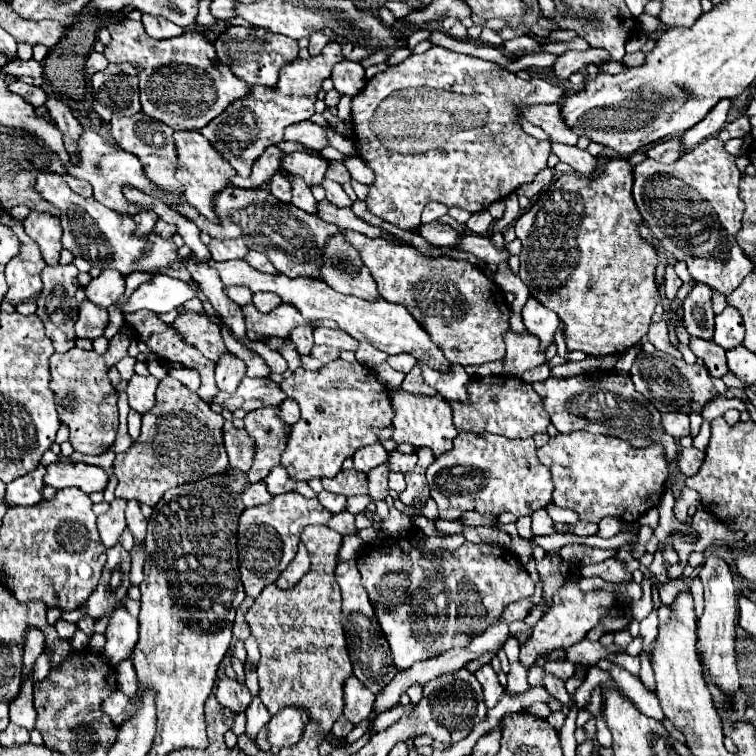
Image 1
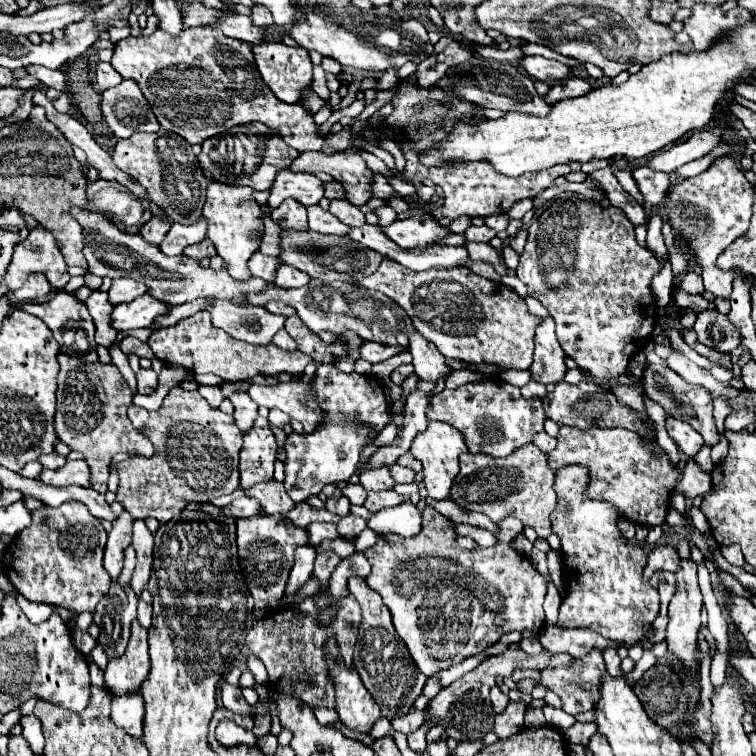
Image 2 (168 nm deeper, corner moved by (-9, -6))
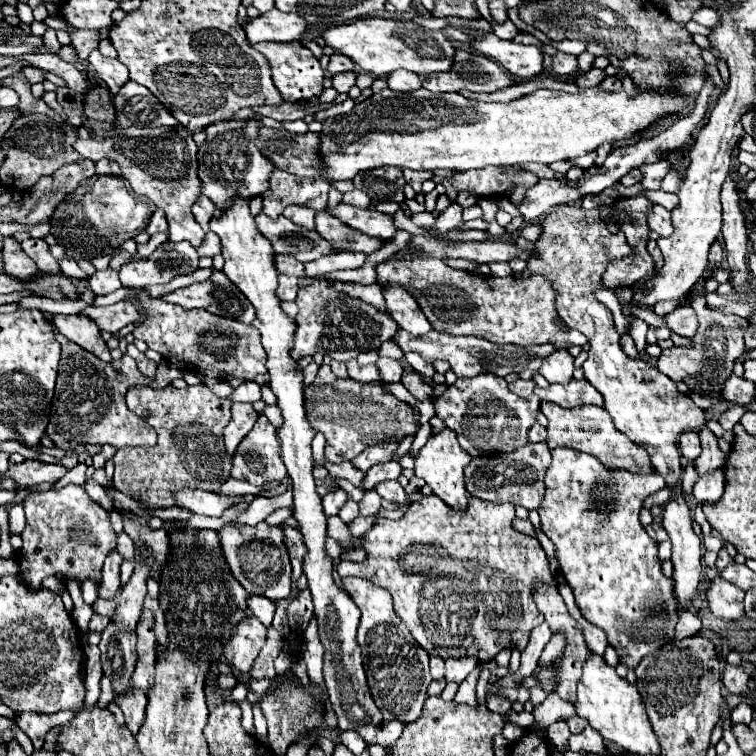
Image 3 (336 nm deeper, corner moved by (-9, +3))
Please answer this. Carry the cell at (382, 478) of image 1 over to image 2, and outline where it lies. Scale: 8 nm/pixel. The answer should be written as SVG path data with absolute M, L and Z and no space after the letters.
M389 489L389 491L367 491L365 507L375 513L375 511L381 511L387 507L395 507L399 503L403 503L403 497L397 495L393 489Z

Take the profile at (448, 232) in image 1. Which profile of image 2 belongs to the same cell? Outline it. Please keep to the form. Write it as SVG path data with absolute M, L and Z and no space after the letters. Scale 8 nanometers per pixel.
M421 215L403 221L393 221L389 227L385 227L385 235L389 235L389 239L393 239L399 247L413 249L431 247L451 235L451 231L449 227L439 225L435 219L429 219L429 215Z

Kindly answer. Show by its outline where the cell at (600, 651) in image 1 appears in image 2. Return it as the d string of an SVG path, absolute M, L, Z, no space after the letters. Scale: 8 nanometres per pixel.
M507 649L501 655L489 657L483 663L479 663L473 671L465 673L461 679L453 681L449 687L443 687L427 705L425 709L425 721L423 725L437 719L437 725L445 729L447 737L451 737L457 743L463 741L477 741L483 739L487 733L491 733L495 723L495 713L489 699L489 689L497 683L499 677L511 677L515 669L547 669L547 667L569 667L575 661L569 653L549 653L541 651L539 655L527 655L523 649Z

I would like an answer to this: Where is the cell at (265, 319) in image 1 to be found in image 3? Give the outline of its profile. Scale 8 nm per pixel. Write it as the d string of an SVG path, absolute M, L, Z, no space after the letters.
M213 270L205 282L195 282L187 288L163 294L161 298L185 310L203 308L211 314L237 318L245 324L253 322L253 306L249 306L241 290L237 290L237 286L233 286L233 282L229 282L229 278L225 278L225 274L219 270Z

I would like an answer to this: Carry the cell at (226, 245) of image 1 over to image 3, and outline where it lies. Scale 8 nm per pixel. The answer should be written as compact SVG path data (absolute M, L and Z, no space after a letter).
M277 256L277 270L279 274L293 274L297 278L305 276L305 266L291 256Z

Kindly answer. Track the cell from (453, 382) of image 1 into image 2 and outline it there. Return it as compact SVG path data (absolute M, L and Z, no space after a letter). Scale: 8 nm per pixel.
M413 333L409 337L409 353L413 355L413 367L419 379L437 385L449 377L451 367L447 365L447 359L421 333Z

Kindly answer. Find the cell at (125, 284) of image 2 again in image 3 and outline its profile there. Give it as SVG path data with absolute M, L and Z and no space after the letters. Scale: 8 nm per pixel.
M165 242L149 258L129 262L121 268L123 286L145 288L151 284L167 284L179 274L191 274L199 268L199 254L189 242Z

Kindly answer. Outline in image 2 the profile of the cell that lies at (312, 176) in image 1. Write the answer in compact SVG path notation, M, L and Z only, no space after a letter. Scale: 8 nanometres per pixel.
M283 169L277 173L271 187L269 205L279 207L287 197L297 199L305 207L317 205L323 197L323 181L319 181L313 173L293 173Z

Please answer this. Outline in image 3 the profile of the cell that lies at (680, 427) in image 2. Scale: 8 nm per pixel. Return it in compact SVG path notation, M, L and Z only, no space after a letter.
M689 432L689 434L681 434L679 438L679 450L681 450L681 456L689 462L693 462L699 454L701 454L701 442L699 442L699 436Z

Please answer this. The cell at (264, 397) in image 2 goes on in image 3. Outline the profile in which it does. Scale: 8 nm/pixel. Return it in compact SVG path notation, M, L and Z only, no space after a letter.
M327 364L321 366L317 380L305 388L305 404L309 422L313 422L313 428L327 440L325 460L333 464L353 460L363 452L363 448L373 444L389 444L393 440L403 442L407 436L415 436L419 430L415 410L383 390L379 382L363 384L351 378L341 380Z

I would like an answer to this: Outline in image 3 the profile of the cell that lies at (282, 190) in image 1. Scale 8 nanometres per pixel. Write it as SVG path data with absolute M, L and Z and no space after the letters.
M287 206L283 212L293 224L307 228L307 230L315 230L315 210L309 208L301 208L301 206Z

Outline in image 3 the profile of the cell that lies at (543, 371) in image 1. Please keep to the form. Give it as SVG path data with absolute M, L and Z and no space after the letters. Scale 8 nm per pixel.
M517 378L515 382L509 384L509 390L511 390L513 394L521 396L521 398L527 398L527 396L533 394L533 390L535 390L535 382L533 382L533 380L521 380L521 378Z

